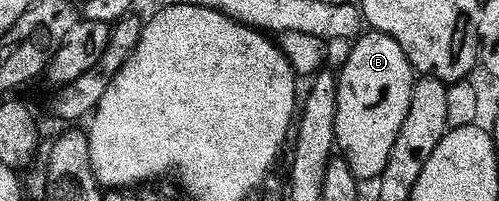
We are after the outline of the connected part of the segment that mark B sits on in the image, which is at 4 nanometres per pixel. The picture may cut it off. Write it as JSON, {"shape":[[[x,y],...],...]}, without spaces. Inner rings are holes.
{"shape":[[[373,30],[353,41],[354,49],[337,73],[338,109],[334,139],[341,159],[352,166],[359,182],[377,181],[388,166],[389,155],[396,145],[408,110],[412,104],[416,73],[408,62],[400,42]]]}

